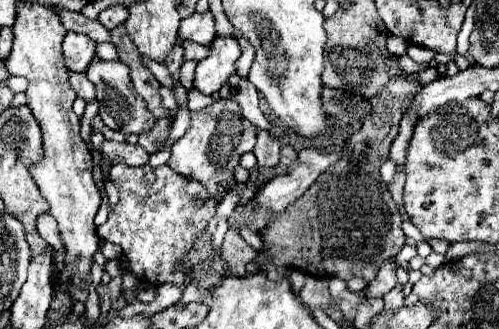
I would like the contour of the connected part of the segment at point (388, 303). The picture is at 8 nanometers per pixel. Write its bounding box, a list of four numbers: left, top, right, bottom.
[384,284,404,310]

